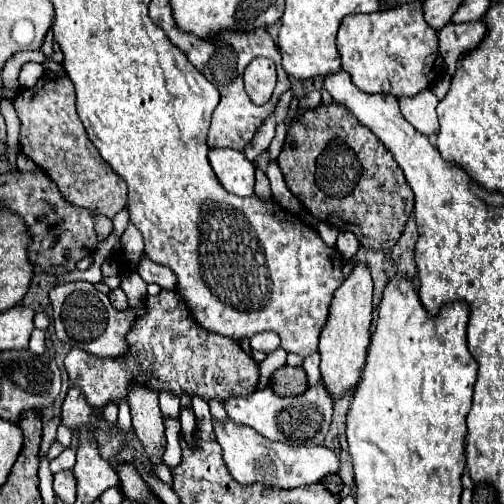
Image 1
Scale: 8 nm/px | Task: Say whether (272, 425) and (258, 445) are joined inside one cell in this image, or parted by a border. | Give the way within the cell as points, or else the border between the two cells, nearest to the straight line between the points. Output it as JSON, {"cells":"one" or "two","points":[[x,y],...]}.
{"cells":"two","points":[[229,419],[236,421],[238,424],[245,424],[253,428],[268,440],[291,445],[323,445]]}

